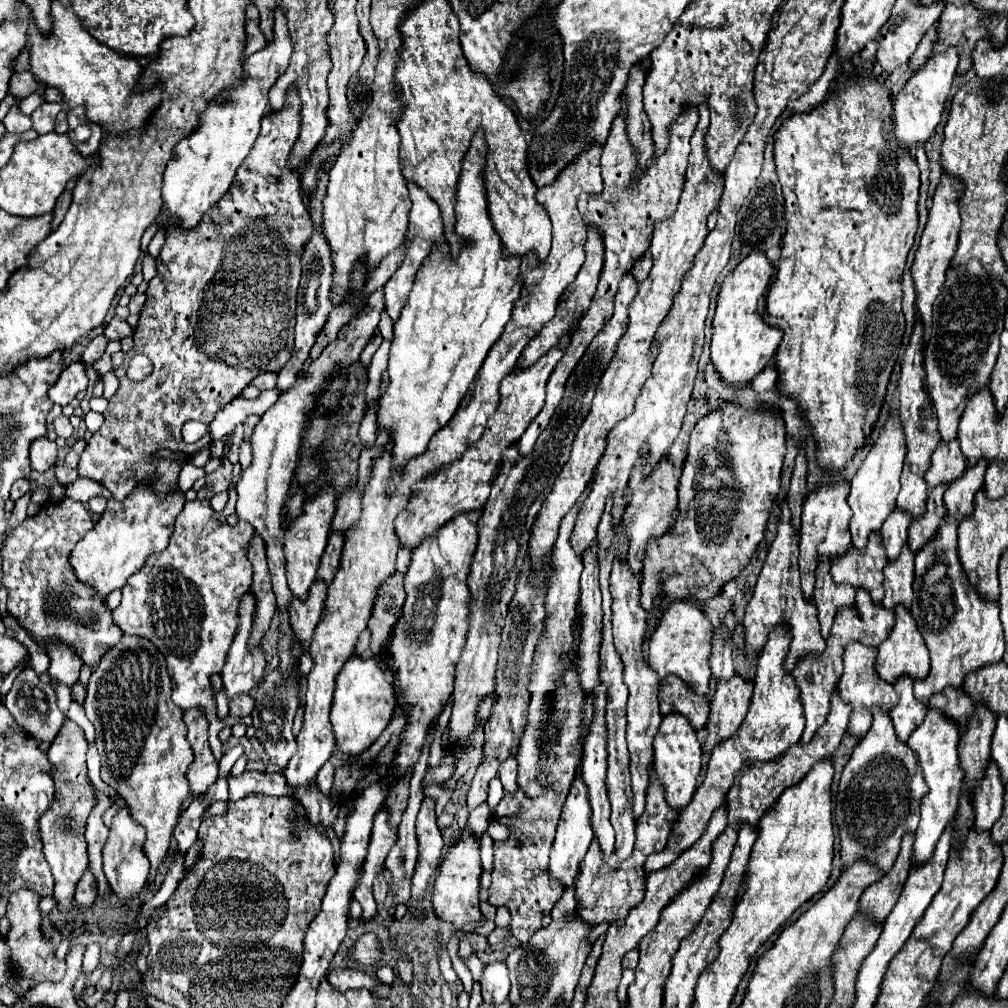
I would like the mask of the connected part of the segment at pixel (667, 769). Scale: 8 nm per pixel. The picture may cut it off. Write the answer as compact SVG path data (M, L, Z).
M669 714L669 716L663 716L663 722L661 722L655 742L653 742L653 748L655 748L653 766L655 766L657 778L661 780L661 784L665 788L665 798L673 808L681 810L683 806L687 806L691 802L691 796L697 788L699 772L703 766L701 764L703 754L701 754L701 744L697 740L697 734L685 716Z

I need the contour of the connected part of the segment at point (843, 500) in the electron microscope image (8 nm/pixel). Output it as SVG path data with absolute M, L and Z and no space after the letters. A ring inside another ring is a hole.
M839 484L833 488L819 488L817 492L809 494L803 502L803 516L801 516L801 540L799 540L799 572L801 572L801 588L803 596L809 602L813 598L815 588L815 572L821 558L837 558L843 556L851 548L851 508L847 504L849 484Z

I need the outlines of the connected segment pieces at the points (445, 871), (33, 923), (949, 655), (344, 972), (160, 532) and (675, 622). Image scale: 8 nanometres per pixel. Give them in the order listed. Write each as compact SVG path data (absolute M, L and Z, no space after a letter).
M465 836L449 846L445 860L439 866L439 876L433 890L433 910L441 922L449 922L457 928L467 924L481 924L475 934L487 936L496 927L495 922L487 920L479 910L479 878L481 878L481 858L479 858L479 840Z
M17 890L13 892L13 896L9 898L7 904L7 918L11 922L11 928L7 932L7 944L13 952L13 970L15 974L21 976L29 976L33 982L31 986L43 982L43 980L61 980L65 974L65 962L57 962L55 960L55 948L49 942L43 942L41 938L41 914L39 914L39 900L41 896L33 890Z
M943 520L939 534L915 556L915 582L913 582L913 606L911 606L911 616L917 622L925 644L929 648L931 656L931 672L925 680L915 682L915 696L925 704L927 710L931 710L929 698L937 692L943 692L947 686L961 688L965 682L965 676L969 672L975 672L987 664L995 664L1003 658L1005 652L1005 640L1003 640L1003 628L999 620L999 604L997 602L983 602L979 594L969 586L967 576L961 570L959 558L957 558L957 522L947 522Z
M335 968L329 972L327 982L339 992L345 992L351 988L365 988L365 990L375 992L377 986L381 984L381 980L377 976L373 976L365 970L357 970L357 968Z
M143 482L133 488L133 492L123 500L109 500L105 512L95 522L81 542L71 552L71 566L81 582L93 586L101 596L107 596L115 588L123 588L127 578L135 574L149 554L163 550L173 534L175 518L185 506L185 494L181 490L171 490L159 496L153 482Z
M675 600L663 612L657 630L649 640L647 660L649 666L659 674L659 678L675 674L681 680L685 680L685 684L689 684L693 692L705 694L711 682L711 668L709 668L711 646L713 646L713 626L703 614L703 610L693 602Z

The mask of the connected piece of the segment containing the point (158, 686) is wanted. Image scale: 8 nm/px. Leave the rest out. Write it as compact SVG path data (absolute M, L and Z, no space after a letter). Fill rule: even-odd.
M123 636L123 640L103 656L91 674L83 706L87 718L95 726L95 742L101 754L101 780L125 798L133 820L145 828L143 852L149 858L151 866L157 868L167 858L173 828L179 822L181 806L183 802L191 800L189 780L185 780L185 776L193 764L193 748L185 738L187 728L181 718L183 710L177 708L171 700L171 678L167 674L163 654L153 644L149 644L149 640Z

